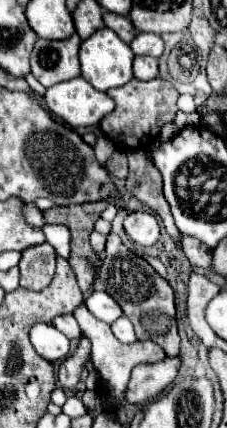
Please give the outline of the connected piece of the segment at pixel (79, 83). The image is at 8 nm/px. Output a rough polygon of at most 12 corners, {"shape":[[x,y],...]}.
{"shape":[[81,76],[47,88],[45,102],[73,128],[99,126],[115,106]]}

